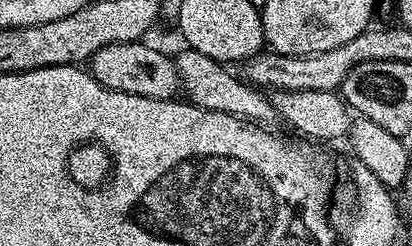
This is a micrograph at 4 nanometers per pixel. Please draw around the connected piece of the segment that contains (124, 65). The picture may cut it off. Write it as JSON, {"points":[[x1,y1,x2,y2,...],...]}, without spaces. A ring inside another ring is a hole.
{"points":[[146,41,117,43,106,45,104,49,96,49,94,56,88,60,88,70,100,86,116,93,128,93,149,99,173,99,180,91,178,70,173,58,154,47,149,47]]}

